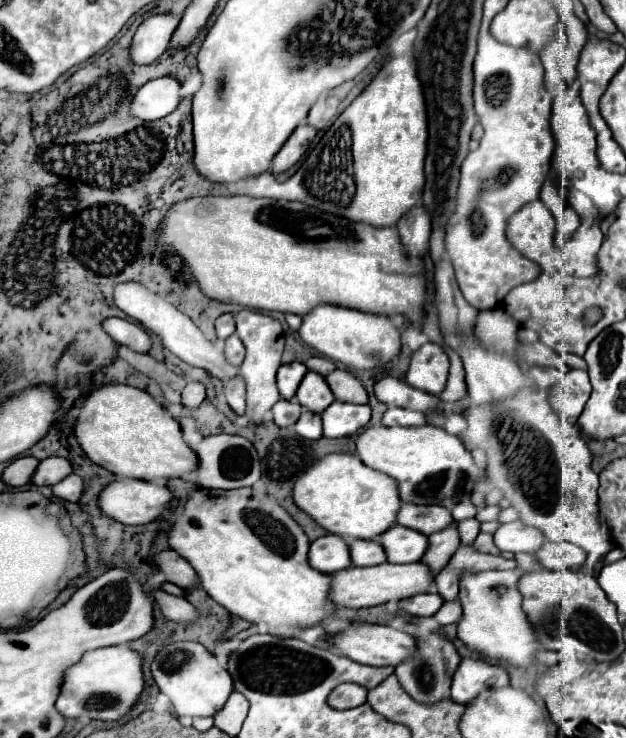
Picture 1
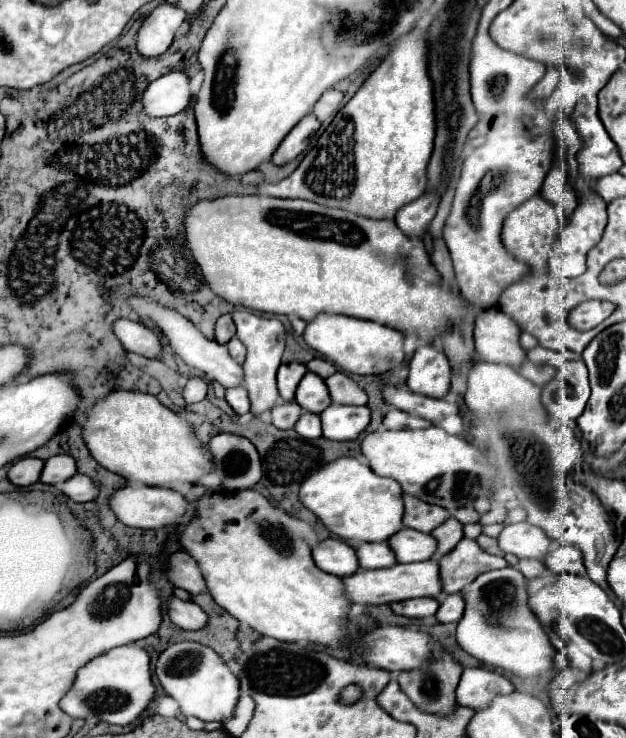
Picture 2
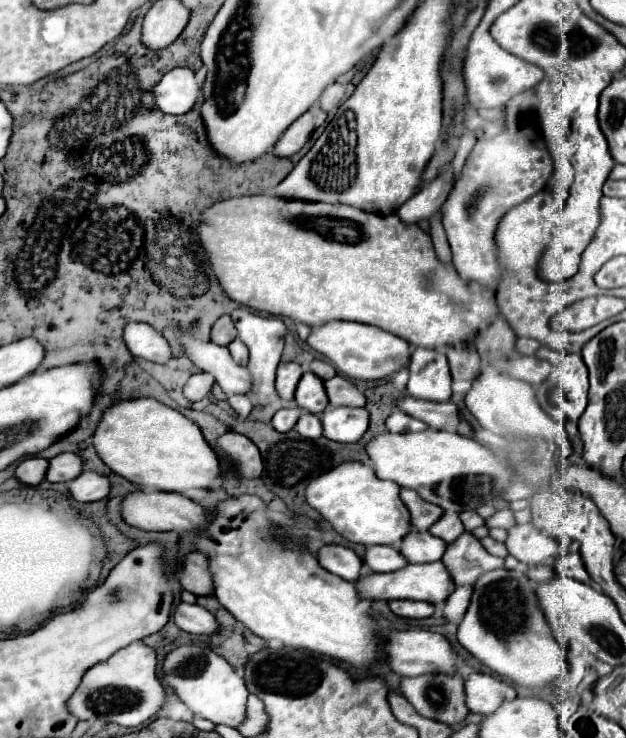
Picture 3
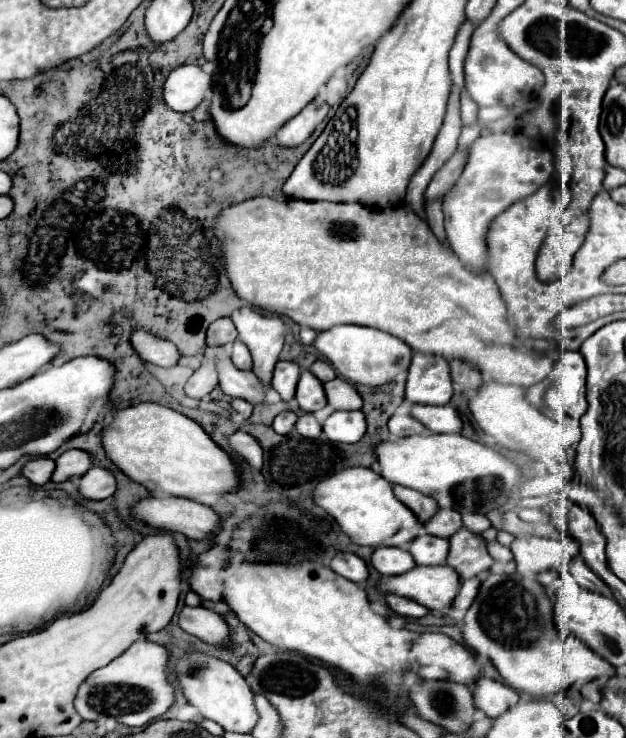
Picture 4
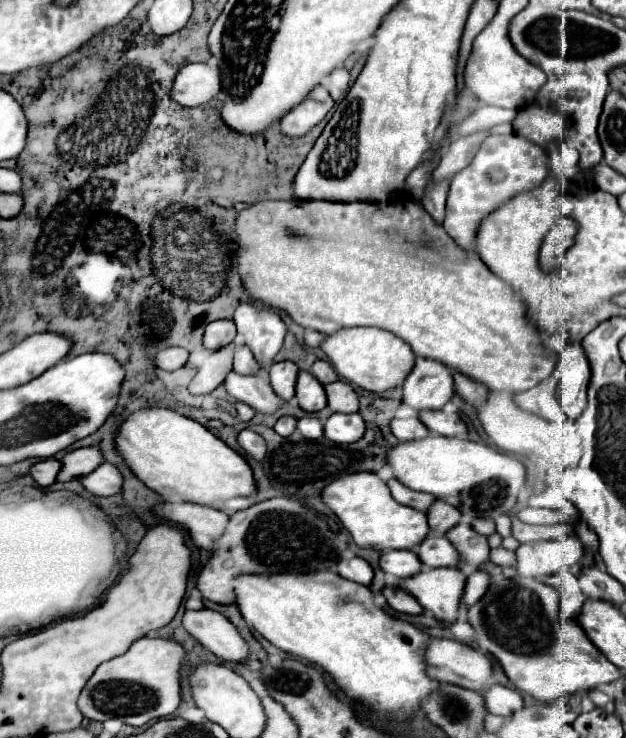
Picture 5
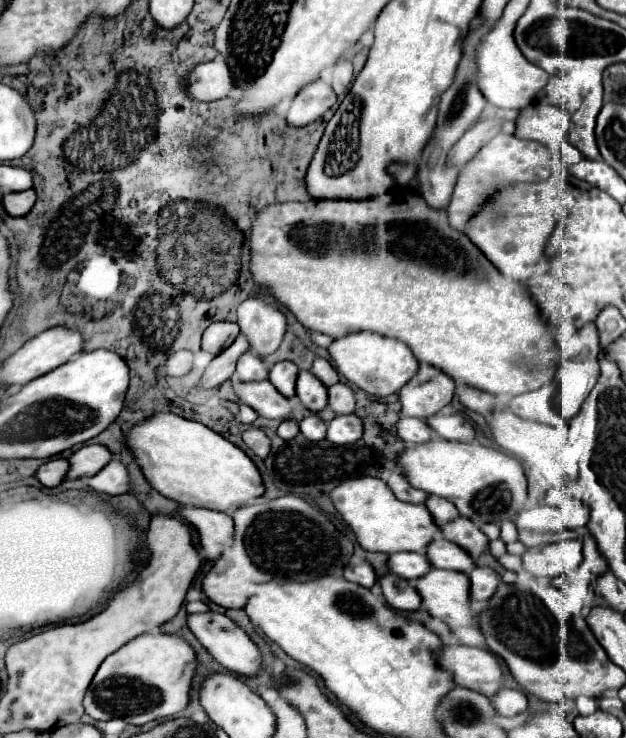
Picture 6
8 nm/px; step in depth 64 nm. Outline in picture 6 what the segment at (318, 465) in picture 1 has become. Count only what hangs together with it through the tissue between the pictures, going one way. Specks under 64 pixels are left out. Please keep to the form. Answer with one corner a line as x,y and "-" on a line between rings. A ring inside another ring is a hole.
360,476
360,480
344,480
330,492
330,500
356,534
358,544
370,552
422,552
438,532
424,504
400,502
380,478

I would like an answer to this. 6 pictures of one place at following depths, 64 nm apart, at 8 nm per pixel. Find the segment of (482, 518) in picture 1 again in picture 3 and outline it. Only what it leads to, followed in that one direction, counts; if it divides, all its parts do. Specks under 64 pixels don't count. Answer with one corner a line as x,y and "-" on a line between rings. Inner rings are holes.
500,508
496,510
490,518
486,518
486,526
488,528
512,528
514,526
514,516
510,508

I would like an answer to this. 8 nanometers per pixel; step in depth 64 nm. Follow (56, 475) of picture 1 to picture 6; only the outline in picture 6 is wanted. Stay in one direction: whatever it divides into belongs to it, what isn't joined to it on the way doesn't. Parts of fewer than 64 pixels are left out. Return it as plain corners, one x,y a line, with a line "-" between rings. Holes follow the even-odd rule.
82,446
68,458
68,476
66,480
76,480
76,478
90,478
96,472
100,472
108,462
112,460
108,448
104,446

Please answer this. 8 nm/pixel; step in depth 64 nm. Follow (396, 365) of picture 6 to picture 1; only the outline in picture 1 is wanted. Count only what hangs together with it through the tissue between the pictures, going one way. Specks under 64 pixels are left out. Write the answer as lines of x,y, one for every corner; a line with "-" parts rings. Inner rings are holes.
320,304
312,308
308,316
302,316
302,326
298,328
298,334
310,348
354,370
382,366
400,352
400,332
394,320
390,320
388,316
360,312
336,304

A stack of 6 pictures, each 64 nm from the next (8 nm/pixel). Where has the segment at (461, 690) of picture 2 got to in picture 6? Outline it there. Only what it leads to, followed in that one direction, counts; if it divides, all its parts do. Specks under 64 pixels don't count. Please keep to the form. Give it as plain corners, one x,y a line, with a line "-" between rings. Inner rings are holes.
500,688
500,692
492,698
492,706
500,716
516,716
528,708
528,698
520,690

